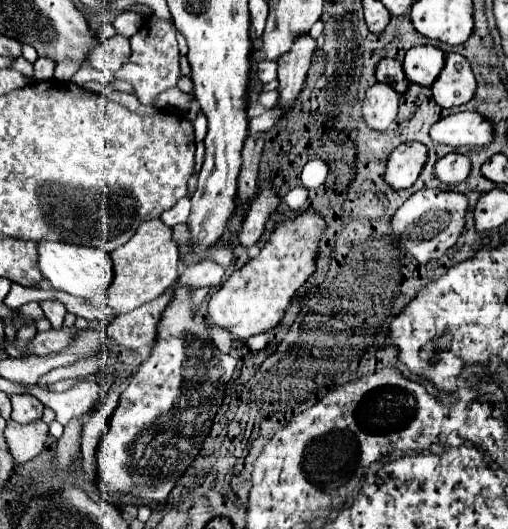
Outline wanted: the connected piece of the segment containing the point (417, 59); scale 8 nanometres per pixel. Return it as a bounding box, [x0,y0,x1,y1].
[403,45,445,87]

